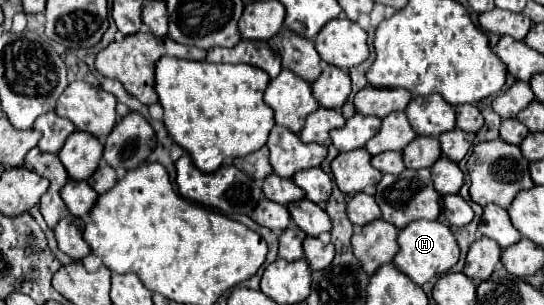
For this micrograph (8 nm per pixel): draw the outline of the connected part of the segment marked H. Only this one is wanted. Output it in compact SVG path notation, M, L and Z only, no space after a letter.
M415 220L399 230L397 242L399 242L399 252L393 258L393 264L419 286L423 286L427 280L435 276L449 272L459 260L457 240L449 230L449 226L443 224L441 220Z

